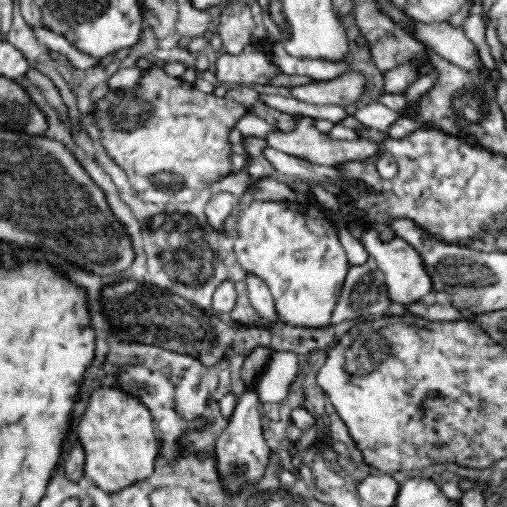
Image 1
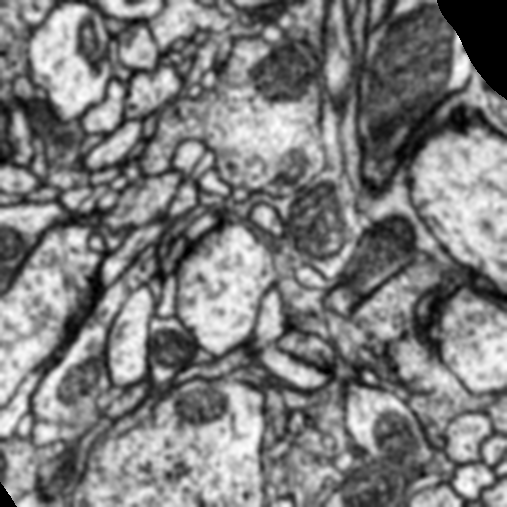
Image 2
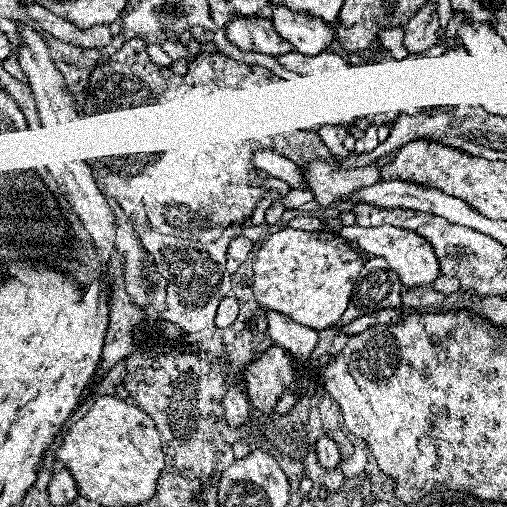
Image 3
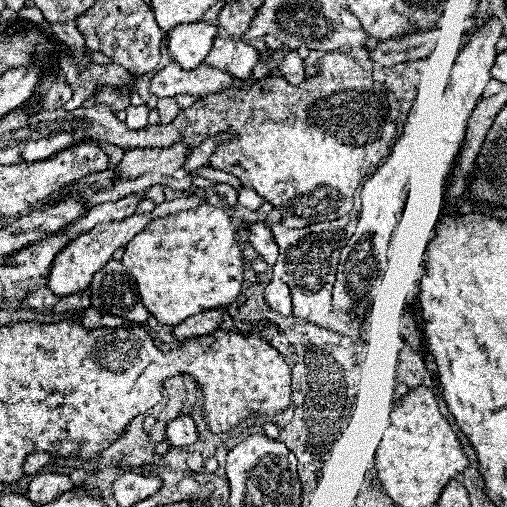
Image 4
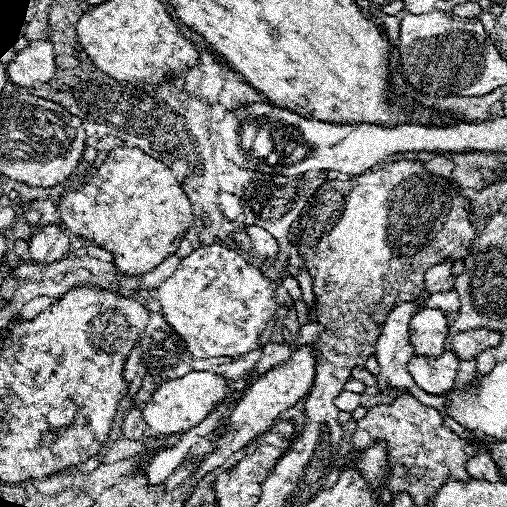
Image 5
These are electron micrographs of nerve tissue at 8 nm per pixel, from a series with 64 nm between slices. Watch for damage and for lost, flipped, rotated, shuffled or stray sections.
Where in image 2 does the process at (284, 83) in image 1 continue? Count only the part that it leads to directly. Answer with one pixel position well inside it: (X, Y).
(92, 140)

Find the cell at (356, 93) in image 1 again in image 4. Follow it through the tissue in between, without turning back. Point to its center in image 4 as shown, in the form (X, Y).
(201, 82)

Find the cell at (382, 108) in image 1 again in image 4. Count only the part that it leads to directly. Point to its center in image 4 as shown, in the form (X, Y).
(137, 118)

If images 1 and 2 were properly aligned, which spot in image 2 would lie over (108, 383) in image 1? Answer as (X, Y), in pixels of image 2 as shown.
(456, 290)

